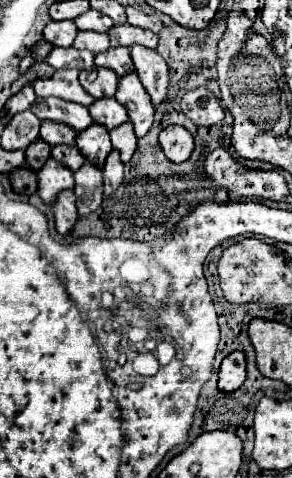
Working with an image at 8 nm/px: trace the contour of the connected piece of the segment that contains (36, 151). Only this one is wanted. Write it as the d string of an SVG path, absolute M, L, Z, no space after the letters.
M37 139L29 145L29 149L25 149L25 163L33 169L33 171L39 171L45 161L51 157L51 147L45 145L45 141Z

